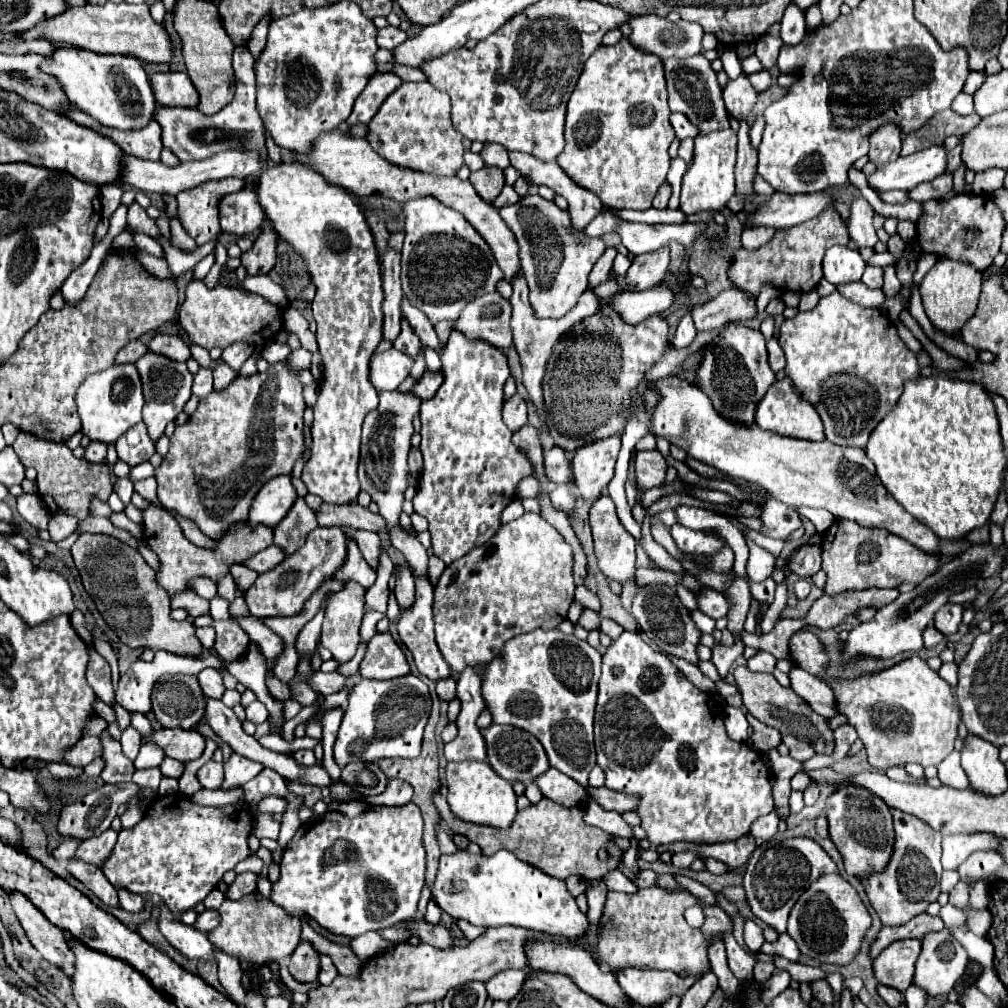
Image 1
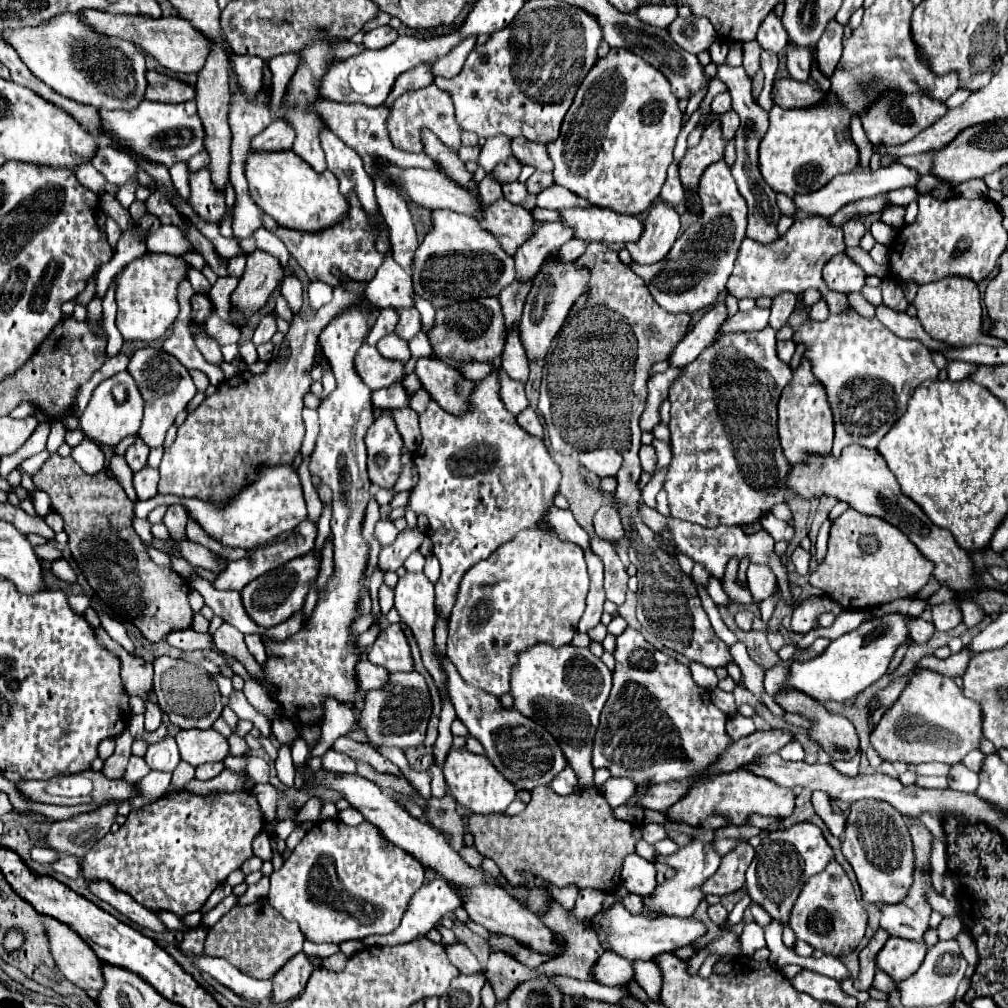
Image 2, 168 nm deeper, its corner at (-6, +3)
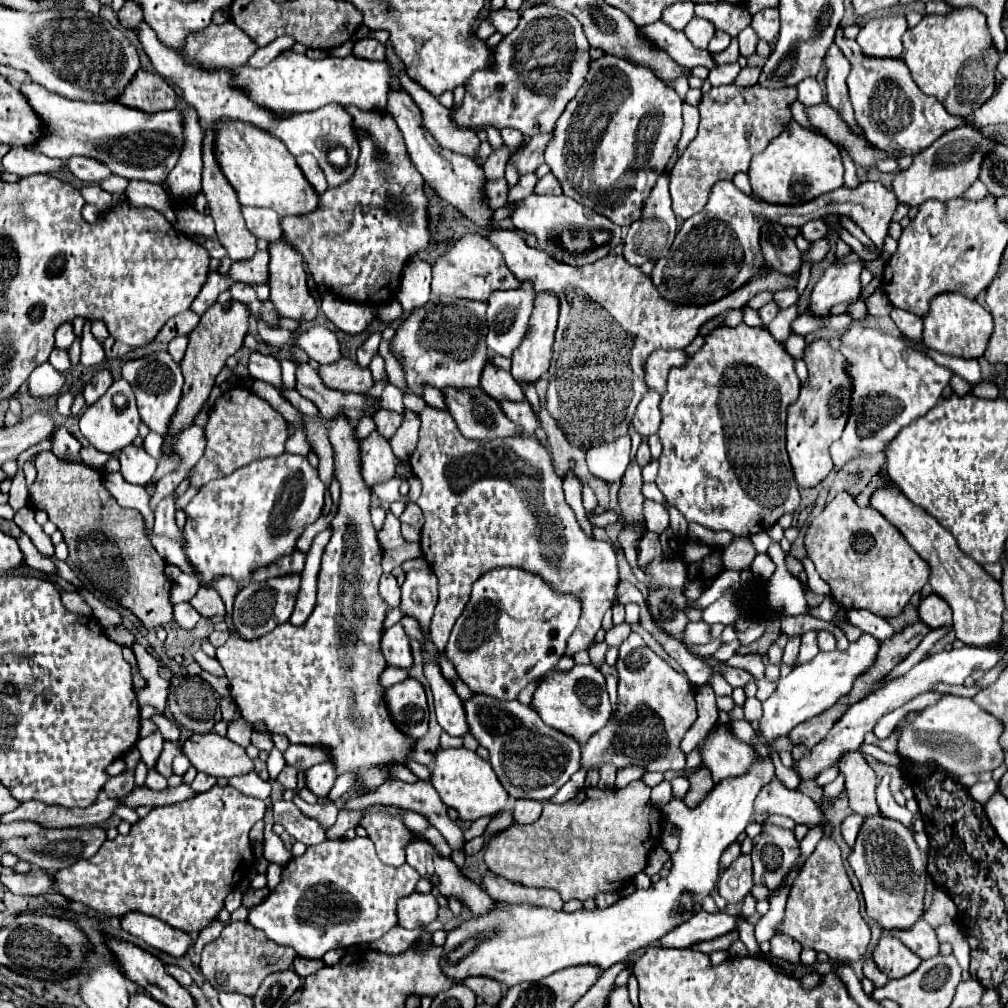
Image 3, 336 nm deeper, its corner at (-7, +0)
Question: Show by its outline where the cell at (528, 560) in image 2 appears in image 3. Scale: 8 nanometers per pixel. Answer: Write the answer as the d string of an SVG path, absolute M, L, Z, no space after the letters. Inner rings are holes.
M498 568L474 584L472 598L456 620L444 654L472 692L514 700L526 684L554 670L578 618L580 602L576 596L554 592L536 574Z

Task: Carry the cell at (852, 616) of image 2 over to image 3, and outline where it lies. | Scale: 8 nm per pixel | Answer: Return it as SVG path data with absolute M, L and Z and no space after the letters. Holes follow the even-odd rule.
M756 680L756 698L760 700L760 702L764 702L766 698L770 698L772 696L772 692L776 690L776 684L772 684L772 682L768 682L768 680Z

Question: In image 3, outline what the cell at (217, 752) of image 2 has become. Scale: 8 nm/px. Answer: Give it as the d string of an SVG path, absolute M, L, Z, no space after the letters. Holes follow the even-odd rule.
M216 732L190 736L184 742L184 754L198 772L212 774L216 778L244 776L254 770L254 762L248 758L244 748Z

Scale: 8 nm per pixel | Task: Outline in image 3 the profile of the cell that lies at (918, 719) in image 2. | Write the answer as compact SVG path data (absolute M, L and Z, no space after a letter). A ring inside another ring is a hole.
M948 694L938 704L922 710L912 724L900 730L898 754L916 764L938 764L958 776L992 772L1004 764L1004 750L998 744L1002 730L1002 722L982 710L974 700Z

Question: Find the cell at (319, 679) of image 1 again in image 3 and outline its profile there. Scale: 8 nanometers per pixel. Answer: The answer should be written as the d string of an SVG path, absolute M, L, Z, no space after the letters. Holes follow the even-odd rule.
M388 666L388 668L384 670L384 674L382 674L380 682L382 682L382 686L384 686L384 688L390 688L392 684L398 684L398 682L402 682L402 680L406 680L406 678L408 678L408 670Z

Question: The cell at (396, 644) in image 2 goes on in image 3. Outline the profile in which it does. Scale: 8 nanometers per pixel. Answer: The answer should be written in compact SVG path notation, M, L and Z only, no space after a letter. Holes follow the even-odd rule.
M394 624L382 636L382 654L390 666L410 668L412 666L412 650L410 638L406 636L402 624Z

